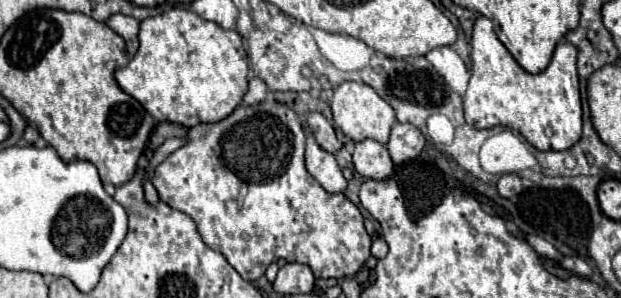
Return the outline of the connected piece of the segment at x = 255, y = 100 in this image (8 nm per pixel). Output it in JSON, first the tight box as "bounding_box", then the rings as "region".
{"bounding_box":[244,77,268,105],"region":[[[252,77],[250,79],[250,87],[248,87],[248,93],[244,95],[244,105],[258,105],[266,99],[266,93],[268,93],[268,87],[262,79],[258,77]]]}

